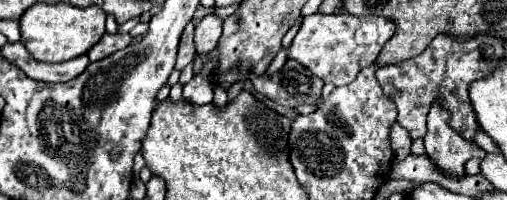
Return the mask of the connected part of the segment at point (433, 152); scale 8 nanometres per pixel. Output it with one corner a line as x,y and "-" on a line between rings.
433,105
427,117
425,155
439,169
439,173
451,179
461,179
465,175
465,161
471,157
485,159
487,153
475,143
463,141
463,137
447,125
447,111

